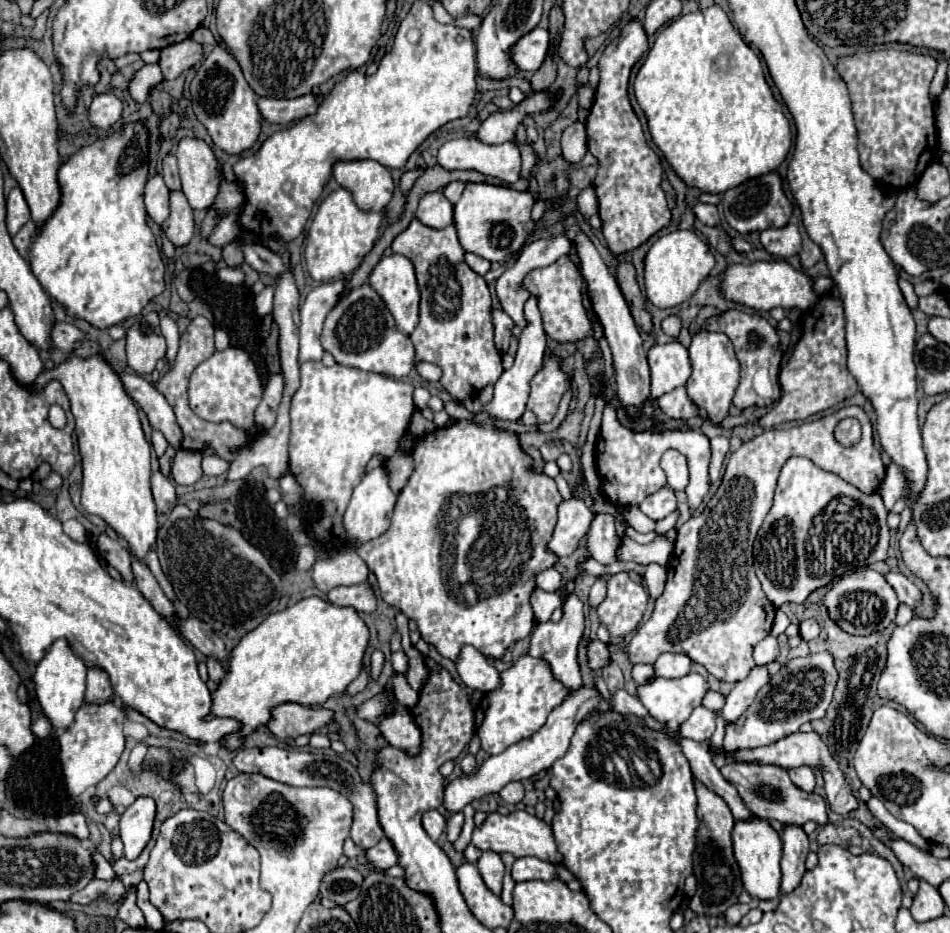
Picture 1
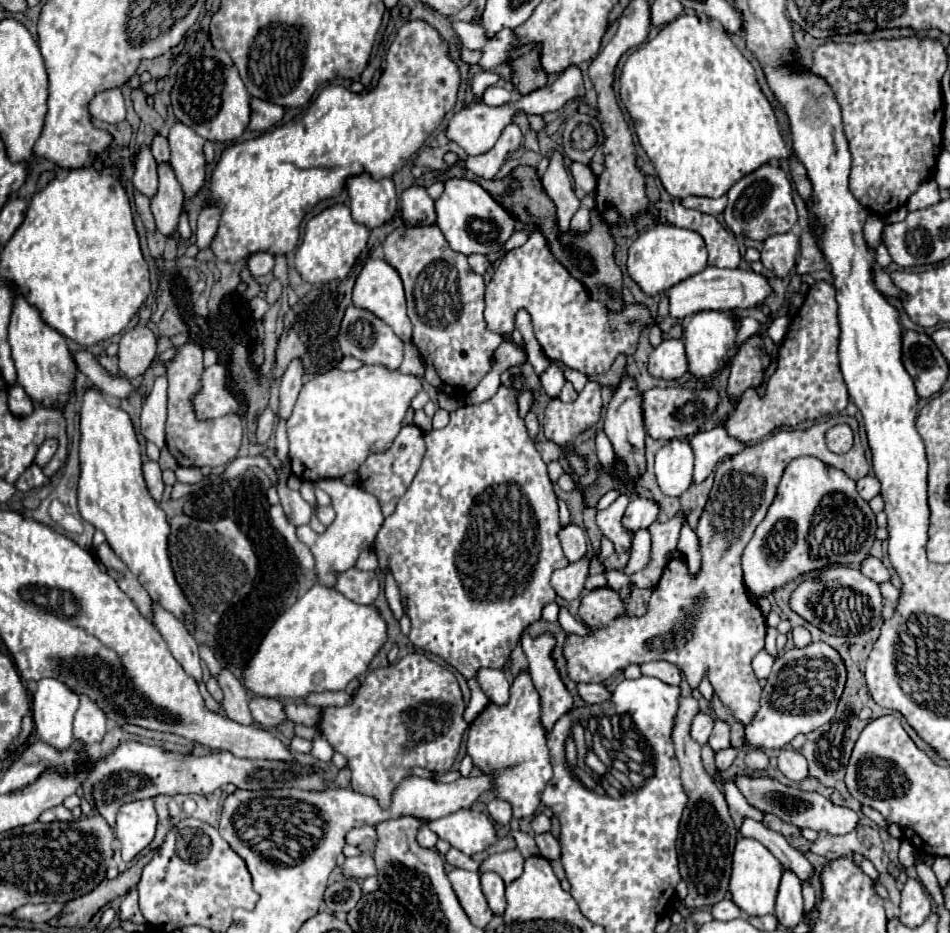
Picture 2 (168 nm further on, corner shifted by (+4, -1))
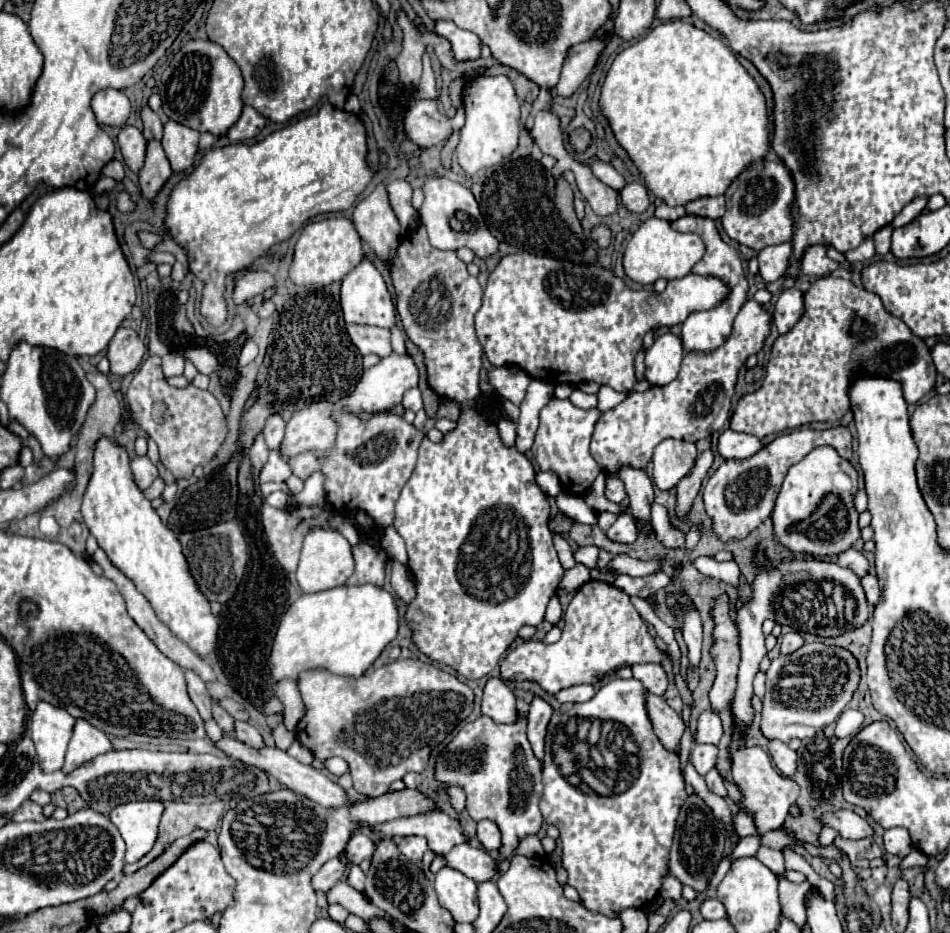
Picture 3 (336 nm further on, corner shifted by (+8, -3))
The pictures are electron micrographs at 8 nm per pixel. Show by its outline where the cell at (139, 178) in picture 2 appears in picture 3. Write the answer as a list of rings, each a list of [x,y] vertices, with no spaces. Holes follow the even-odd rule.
[[[123,127],[119,133],[119,149],[123,153],[125,165],[137,175],[139,169],[145,165],[145,155],[147,155],[147,141],[143,133],[137,127]]]

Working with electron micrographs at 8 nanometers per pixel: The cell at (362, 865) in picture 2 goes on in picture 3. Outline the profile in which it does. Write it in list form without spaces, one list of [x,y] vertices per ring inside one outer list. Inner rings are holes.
[[[331,859],[329,863],[325,863],[325,867],[321,867],[321,871],[315,873],[313,889],[327,893],[329,889],[333,889],[337,881],[341,881],[343,875],[345,875],[345,865],[339,859]]]

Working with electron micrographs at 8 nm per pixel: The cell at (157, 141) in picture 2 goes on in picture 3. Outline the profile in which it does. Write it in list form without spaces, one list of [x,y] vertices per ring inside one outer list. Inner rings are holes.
[[[143,107],[141,117],[143,117],[143,125],[145,125],[145,129],[143,129],[145,139],[147,139],[147,141],[151,141],[151,139],[161,139],[161,137],[163,137],[163,123],[161,123],[161,119],[157,117],[157,113],[151,111],[149,107]]]

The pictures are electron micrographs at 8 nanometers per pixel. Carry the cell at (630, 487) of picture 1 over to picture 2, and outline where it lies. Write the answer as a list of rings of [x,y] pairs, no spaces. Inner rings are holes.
[[[725,427],[701,431],[691,437],[689,445],[693,447],[695,453],[695,473],[693,473],[695,483],[705,481],[707,475],[715,469],[715,465],[723,457],[737,455],[741,449],[745,449],[745,443],[737,441],[735,437],[729,437]]]

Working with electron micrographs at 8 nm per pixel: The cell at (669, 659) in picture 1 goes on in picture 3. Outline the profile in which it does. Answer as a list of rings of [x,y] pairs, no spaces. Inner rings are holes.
[[[647,663],[647,665],[633,665],[633,677],[639,679],[649,693],[663,695],[669,685],[669,677],[663,671],[659,663]]]

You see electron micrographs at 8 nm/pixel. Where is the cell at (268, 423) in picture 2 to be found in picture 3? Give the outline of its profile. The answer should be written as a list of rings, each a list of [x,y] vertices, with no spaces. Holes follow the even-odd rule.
[[[259,433],[259,435],[255,437],[251,449],[249,449],[249,457],[251,457],[253,467],[261,469],[261,467],[265,465],[265,461],[267,461],[267,455],[269,455],[269,447],[267,447],[267,443],[265,443],[265,439],[263,439],[263,433]]]

